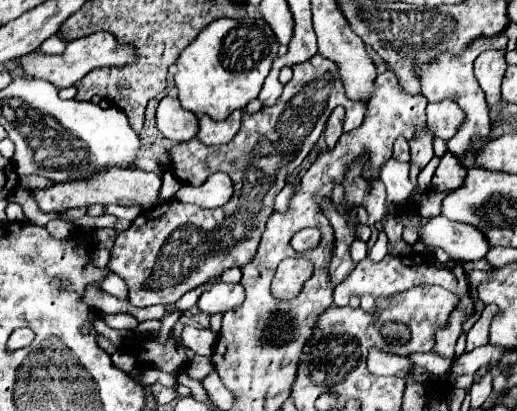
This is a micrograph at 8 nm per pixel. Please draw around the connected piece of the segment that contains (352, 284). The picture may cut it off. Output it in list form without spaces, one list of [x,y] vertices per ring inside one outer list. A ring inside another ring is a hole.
[[[410,254],[410,256],[386,256],[382,262],[374,262],[370,258],[364,258],[362,262],[356,264],[356,268],[350,272],[350,276],[340,282],[338,286],[334,286],[334,304],[336,306],[346,306],[350,296],[356,294],[358,298],[362,298],[364,294],[370,294],[374,298],[390,298],[394,294],[400,294],[412,286],[418,286],[421,284],[438,284],[454,294],[460,294],[462,302],[460,302],[460,308],[470,308],[472,302],[468,300],[468,282],[466,282],[466,276],[460,274],[460,280],[456,278],[456,274],[452,274],[450,266],[444,266],[444,264],[432,264],[432,256],[416,256],[416,254]]]

